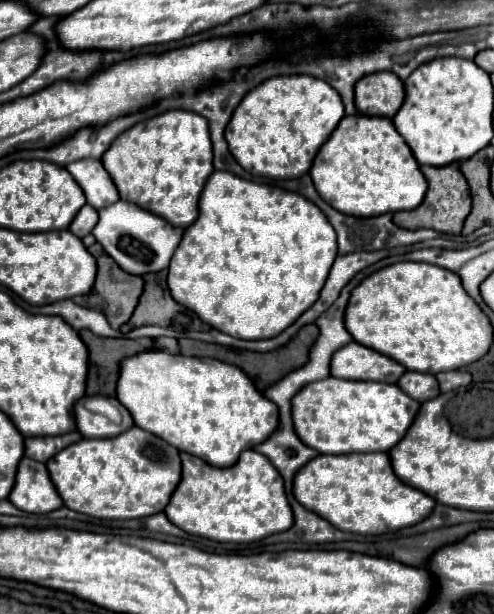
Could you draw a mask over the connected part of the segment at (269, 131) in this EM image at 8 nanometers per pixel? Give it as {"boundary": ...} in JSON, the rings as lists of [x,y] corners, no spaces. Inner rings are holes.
{"boundary":[[[278,76],[244,96],[226,126],[226,142],[236,162],[254,176],[300,178],[310,170],[320,146],[342,118],[342,100],[328,82],[312,76]]]}

